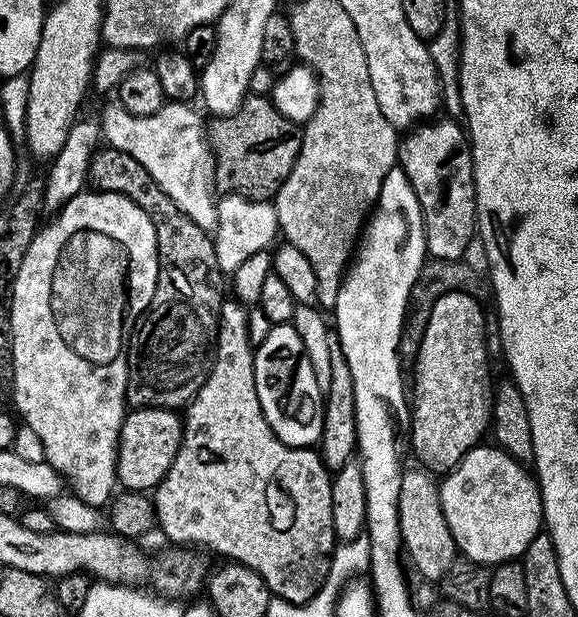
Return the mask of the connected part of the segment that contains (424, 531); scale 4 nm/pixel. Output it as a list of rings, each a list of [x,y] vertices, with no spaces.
[[[421,467],[413,468],[407,468],[403,472],[400,485],[398,514],[404,549],[408,554],[409,562],[411,559],[422,576],[430,581],[438,581],[441,577],[443,580],[449,574],[452,563],[459,556],[458,545],[452,539],[452,531],[444,515],[439,482],[427,470]]]

